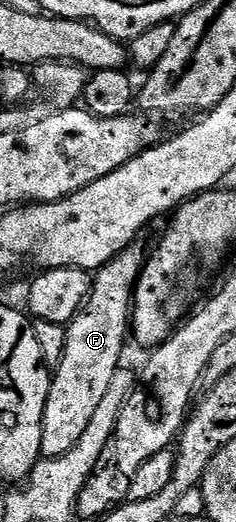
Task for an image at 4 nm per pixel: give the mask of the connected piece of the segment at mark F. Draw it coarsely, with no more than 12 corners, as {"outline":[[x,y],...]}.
{"outline":[[146,248],[95,271],[65,327],[40,453],[66,456],[102,404]]}

